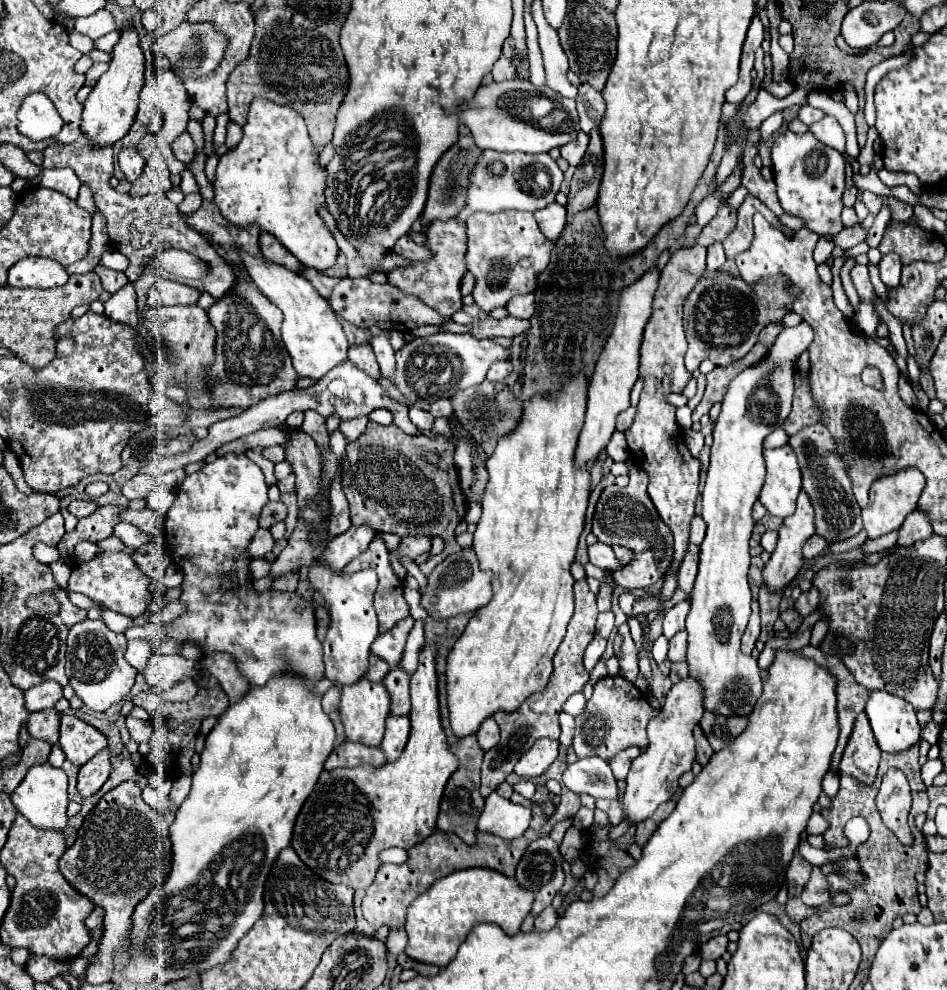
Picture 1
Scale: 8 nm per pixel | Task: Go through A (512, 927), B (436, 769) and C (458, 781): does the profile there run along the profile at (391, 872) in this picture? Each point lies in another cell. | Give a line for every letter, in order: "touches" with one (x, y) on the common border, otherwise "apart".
A: touches (451, 873)
B: touches (421, 841)
C: touches (459, 836)

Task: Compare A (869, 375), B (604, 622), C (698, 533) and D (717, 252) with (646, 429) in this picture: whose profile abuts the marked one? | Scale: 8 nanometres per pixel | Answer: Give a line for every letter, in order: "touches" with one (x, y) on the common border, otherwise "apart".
A: apart
B: apart
C: touches (688, 527)
D: touches (706, 258)

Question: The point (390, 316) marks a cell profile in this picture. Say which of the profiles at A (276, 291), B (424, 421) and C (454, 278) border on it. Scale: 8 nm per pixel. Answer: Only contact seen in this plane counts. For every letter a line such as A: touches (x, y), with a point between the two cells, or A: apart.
A: touches (332, 309)
B: apart
C: touches (419, 299)

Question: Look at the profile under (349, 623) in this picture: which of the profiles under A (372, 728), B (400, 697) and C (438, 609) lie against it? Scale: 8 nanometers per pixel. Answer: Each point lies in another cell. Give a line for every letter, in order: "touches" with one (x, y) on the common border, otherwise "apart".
A: touches (353, 683)
B: apart
C: apart

